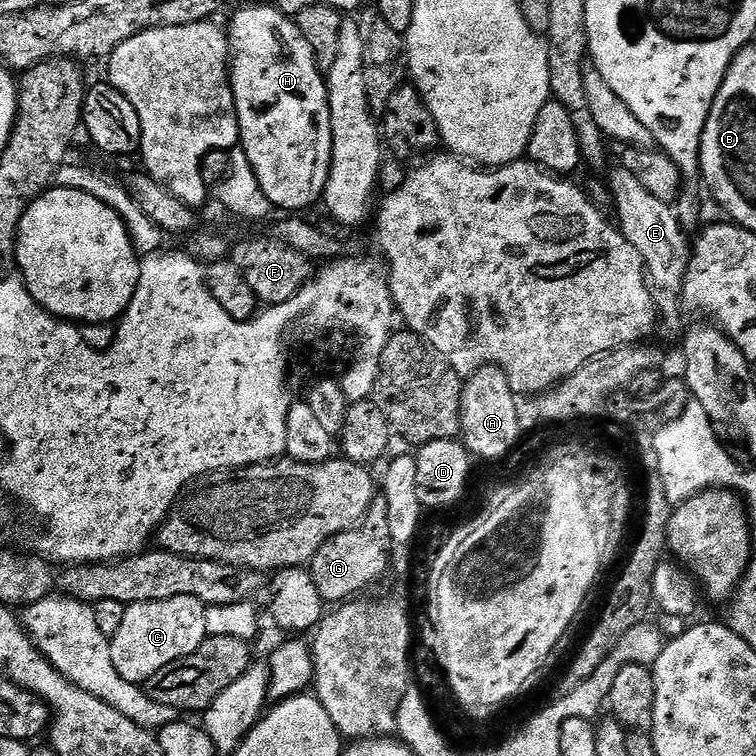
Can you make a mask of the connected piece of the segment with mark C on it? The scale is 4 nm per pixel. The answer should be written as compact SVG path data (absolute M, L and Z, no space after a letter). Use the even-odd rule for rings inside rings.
M188 598L179 601L179 604L174 600L163 600L127 605L118 634L110 638L118 674L122 674L126 682L141 685L170 662L198 650L200 643L208 636L207 609L207 605L200 600ZM176 608L180 608L180 613Z

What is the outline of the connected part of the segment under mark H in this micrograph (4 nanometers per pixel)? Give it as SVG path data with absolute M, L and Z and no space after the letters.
M268 2L238 9L236 17L232 20L232 28L230 27L230 75L236 113L238 114L238 126L240 127L239 147L246 154L246 158L254 170L256 185L262 190L264 199L273 209L281 208L281 213L284 214L300 214L305 211L303 208L308 208L311 204L319 205L326 190L326 182L330 178L330 166L332 165L332 127L330 126L328 85L325 73L320 71L314 50L310 50L310 42L306 42L306 38L295 19L287 16L285 12L278 11L277 8L273 8Z

